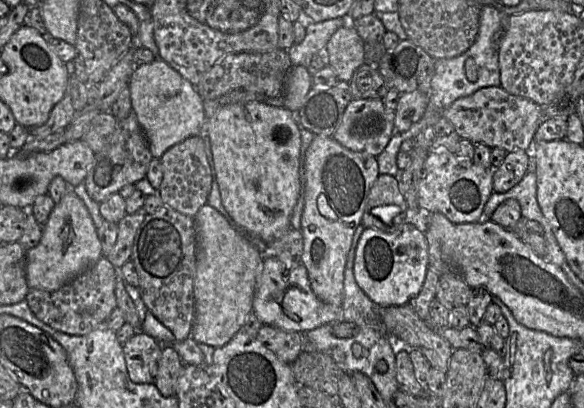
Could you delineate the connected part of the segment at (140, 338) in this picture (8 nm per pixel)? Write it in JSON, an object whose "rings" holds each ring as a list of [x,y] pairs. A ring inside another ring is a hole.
{"rings":[[[137,331],[122,347],[130,380],[134,383],[154,383],[162,353],[161,343],[143,331]]]}

